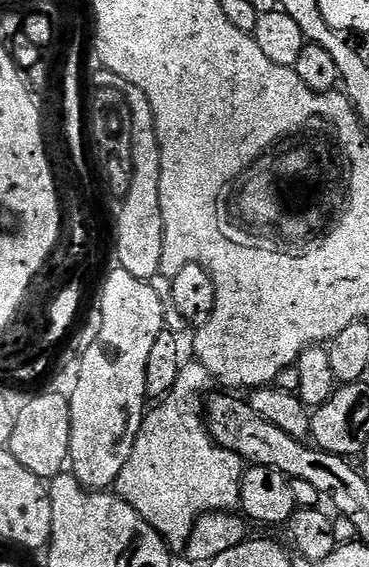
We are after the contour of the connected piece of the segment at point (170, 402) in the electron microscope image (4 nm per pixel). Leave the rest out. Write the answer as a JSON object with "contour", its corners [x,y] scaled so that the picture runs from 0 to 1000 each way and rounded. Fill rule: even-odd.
{"contour":[[[515,633],[515,637],[504,635],[485,654],[485,668],[474,668],[474,683],[463,683],[463,690],[447,695],[442,705],[434,711],[417,713],[425,716],[420,716],[417,721],[412,716],[412,720],[396,727],[390,739],[382,741],[377,767],[366,774],[366,788],[355,795],[344,817],[333,817],[333,831],[322,831],[322,838],[317,840],[317,852],[312,857],[317,875],[328,877],[344,887],[355,887],[355,894],[366,894],[366,901],[377,901],[377,908],[388,908],[388,915],[398,915],[398,922],[409,922],[409,929],[420,929],[425,942],[442,949],[450,961],[469,972],[499,970],[504,956],[512,954],[518,937],[528,929],[528,922],[556,905],[631,901],[640,899],[653,887],[653,847],[659,845],[669,820],[667,815],[656,813],[648,802],[637,802],[626,795],[607,792],[593,781],[583,781],[577,771],[566,765],[566,751],[556,748],[550,734],[550,702],[569,691],[566,679],[572,681],[572,667],[561,647],[550,647],[542,637],[531,633]]]}

